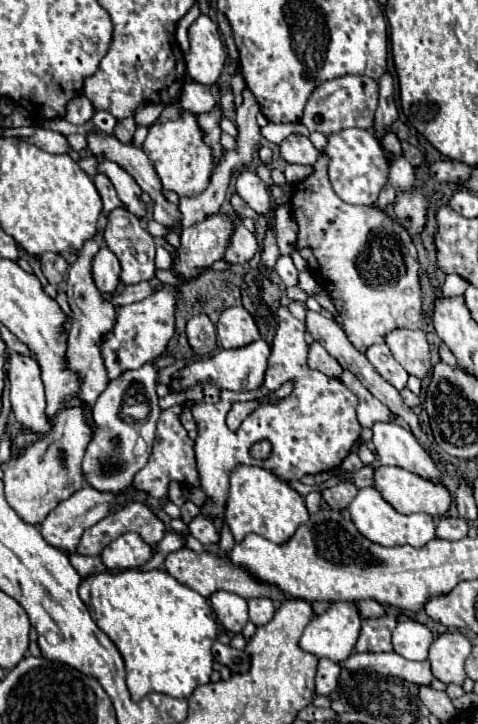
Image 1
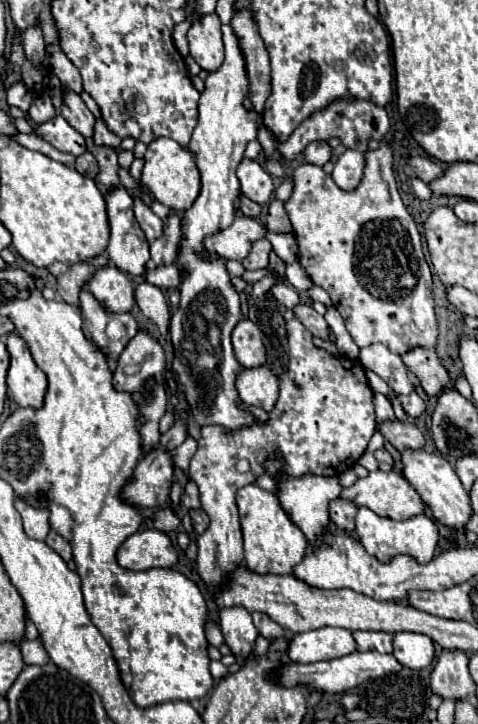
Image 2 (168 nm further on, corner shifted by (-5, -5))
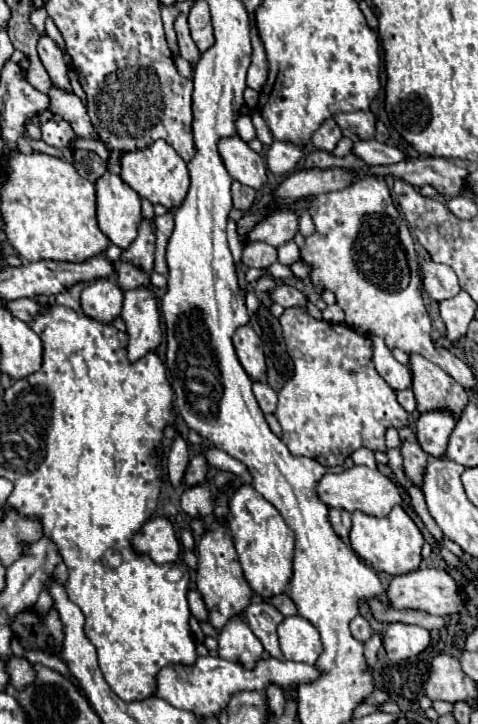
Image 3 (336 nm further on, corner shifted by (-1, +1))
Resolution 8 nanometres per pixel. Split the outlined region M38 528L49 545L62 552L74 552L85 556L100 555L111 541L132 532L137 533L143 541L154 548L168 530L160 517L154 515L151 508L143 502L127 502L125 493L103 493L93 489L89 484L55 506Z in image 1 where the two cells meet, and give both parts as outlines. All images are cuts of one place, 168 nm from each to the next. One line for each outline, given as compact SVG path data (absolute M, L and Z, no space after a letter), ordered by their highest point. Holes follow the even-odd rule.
M86 484L83 489L76 491L71 497L55 506L55 509L47 514L38 528L49 545L62 550L62 552L74 552L77 544L80 543L83 532L98 524L98 521L110 516L113 508L121 505L123 501L125 501L125 493L103 493Z
M132 500L128 502L123 501L121 505L113 508L110 516L98 521L98 524L89 527L89 529L83 532L80 543L77 544L74 553L85 556L100 555L111 541L115 541L115 539L125 535L125 533L132 532L137 533L139 537L142 537L143 541L147 542L151 548L154 548L165 537L167 530L165 523L156 514L154 515L148 505Z

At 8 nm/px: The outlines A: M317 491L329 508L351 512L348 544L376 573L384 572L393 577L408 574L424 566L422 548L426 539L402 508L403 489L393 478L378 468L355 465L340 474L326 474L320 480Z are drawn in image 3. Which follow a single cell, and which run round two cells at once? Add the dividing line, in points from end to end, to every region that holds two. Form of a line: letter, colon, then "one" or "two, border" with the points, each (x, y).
A: two, border (400, 505), (397, 504), (388, 515), (382, 516), (365, 513), (359, 509), (351, 512)

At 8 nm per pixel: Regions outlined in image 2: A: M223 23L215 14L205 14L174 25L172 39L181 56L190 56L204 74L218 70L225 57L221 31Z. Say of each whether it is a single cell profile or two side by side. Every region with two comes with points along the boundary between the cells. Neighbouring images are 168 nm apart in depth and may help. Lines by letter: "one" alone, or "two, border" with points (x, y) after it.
A: two, border (191, 22), (186, 33), (189, 53)

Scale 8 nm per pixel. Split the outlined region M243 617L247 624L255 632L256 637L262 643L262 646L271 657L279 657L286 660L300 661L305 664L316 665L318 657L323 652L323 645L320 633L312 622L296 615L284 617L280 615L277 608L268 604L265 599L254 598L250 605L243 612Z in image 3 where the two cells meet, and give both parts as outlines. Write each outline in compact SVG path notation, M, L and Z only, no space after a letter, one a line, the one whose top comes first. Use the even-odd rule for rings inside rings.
M254 598L242 615L262 643L264 650L271 657L282 658L277 629L284 616L280 615L277 608L272 607L265 599Z
M299 615L284 617L277 634L283 659L316 665L323 645L320 633L312 622Z

